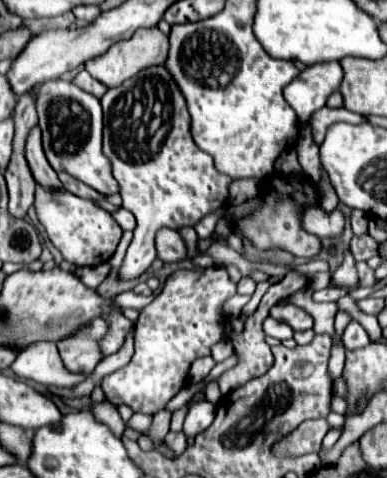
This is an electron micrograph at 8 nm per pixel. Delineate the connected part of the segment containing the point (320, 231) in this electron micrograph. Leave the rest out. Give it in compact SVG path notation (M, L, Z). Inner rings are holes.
M321 205L301 209L301 227L317 237L335 237L343 231L343 215L339 211L327 213Z

